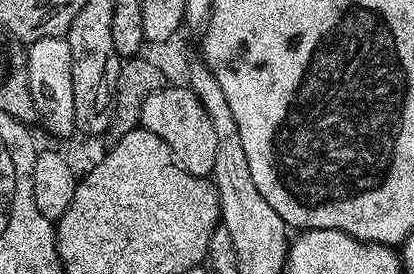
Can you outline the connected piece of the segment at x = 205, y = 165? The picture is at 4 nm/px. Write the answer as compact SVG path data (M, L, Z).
M166 84L144 98L140 113L140 126L154 132L172 149L172 156L182 169L199 178L208 178L214 168L214 156L218 152L218 140L214 136L214 124L202 108L202 100L187 85Z

